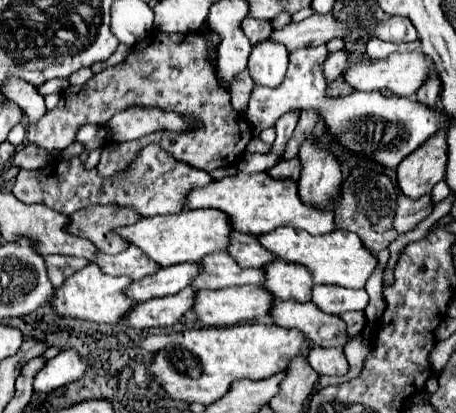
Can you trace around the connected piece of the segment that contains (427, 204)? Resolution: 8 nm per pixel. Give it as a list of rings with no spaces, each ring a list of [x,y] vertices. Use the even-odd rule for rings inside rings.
[[[398,194],[396,204],[398,204],[398,208],[396,208],[396,216],[394,216],[394,230],[398,234],[406,234],[406,232],[414,230],[414,226],[432,212],[430,194],[418,198],[418,200],[410,200],[410,198]]]

